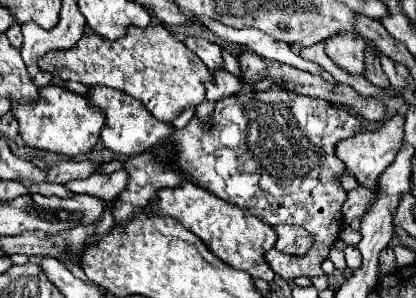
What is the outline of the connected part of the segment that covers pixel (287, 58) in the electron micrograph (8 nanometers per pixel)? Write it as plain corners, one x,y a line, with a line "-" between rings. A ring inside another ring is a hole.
196,16
194,20
206,24
206,28
210,32
214,32
216,36
220,36
222,40
230,42
230,44
244,44
246,48
254,50
256,54
260,54
262,58
268,58
268,60
280,60
280,62
286,62
294,68
300,68
300,70
308,71
314,73
316,71
321,73
321,76
333,84
337,84
337,81
324,69
322,69
317,64
312,64
312,62
306,62
304,58
296,56
288,44
282,44
278,40
274,40
272,36
260,32
260,30
234,30
234,28
228,28
224,24
218,24
214,20
206,20
206,18
200,18

